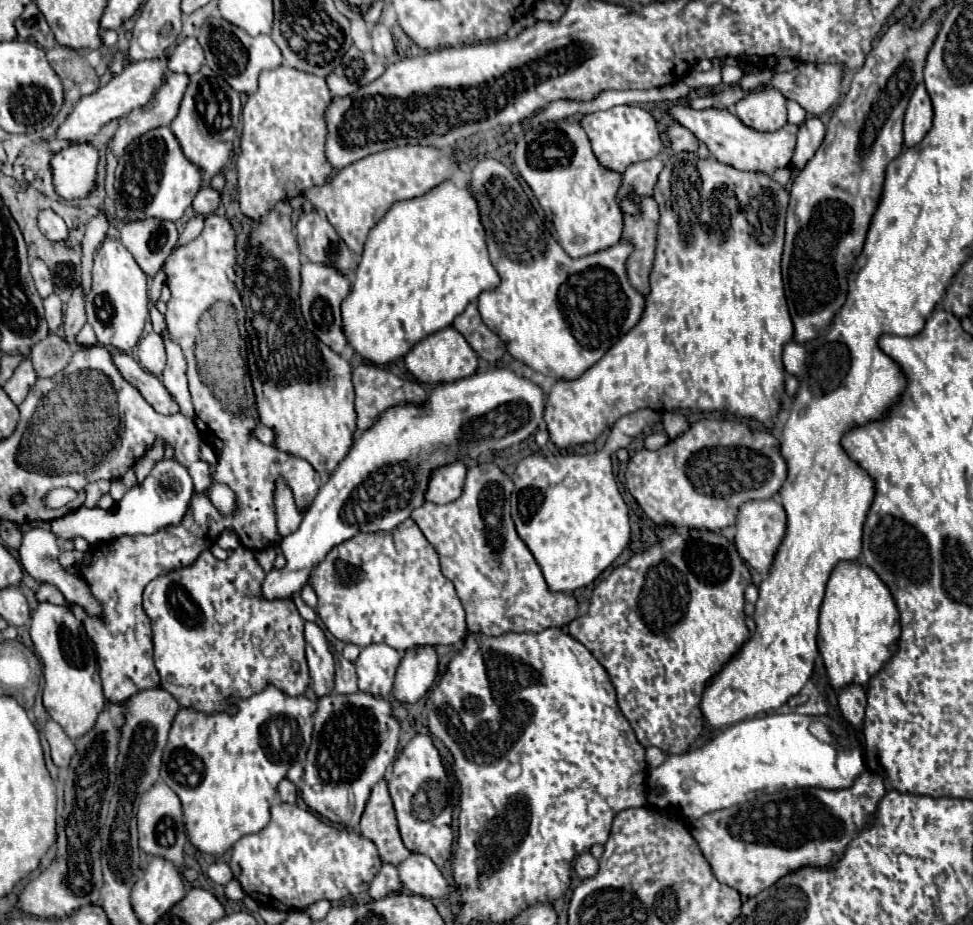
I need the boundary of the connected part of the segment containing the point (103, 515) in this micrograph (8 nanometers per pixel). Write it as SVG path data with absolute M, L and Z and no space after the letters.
M161 459L143 483L131 487L123 495L123 499L115 503L115 509L111 511L101 507L89 509L81 505L79 509L67 513L65 517L49 521L49 531L63 541L83 537L89 545L113 541L123 535L151 535L157 529L175 525L183 519L191 501L191 493L193 493L193 479L187 473L187 469L183 469L183 465L179 465L175 459Z

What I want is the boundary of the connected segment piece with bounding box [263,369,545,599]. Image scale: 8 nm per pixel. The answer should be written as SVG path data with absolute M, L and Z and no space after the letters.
M489 369L451 383L437 383L431 387L423 403L403 403L383 411L373 427L361 431L353 441L351 451L339 463L339 469L319 489L315 501L305 511L299 529L281 539L279 547L287 559L285 569L271 571L263 583L263 597L291 597L307 583L311 569L339 543L351 539L361 531L391 531L399 523L411 517L415 507L421 507L427 499L427 487L433 473L445 465L457 463L463 457L477 459L487 451L501 451L527 439L543 421L545 393L529 379L517 377L509 369Z

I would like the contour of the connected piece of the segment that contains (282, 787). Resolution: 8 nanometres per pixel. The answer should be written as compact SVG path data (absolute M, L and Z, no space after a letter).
M287 777L279 783L279 795L287 803L295 803L295 799L297 799L297 789L295 789L295 785Z

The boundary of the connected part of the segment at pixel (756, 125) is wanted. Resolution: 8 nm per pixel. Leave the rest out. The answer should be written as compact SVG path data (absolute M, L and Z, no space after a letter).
M755 89L735 107L739 121L755 131L773 133L787 123L785 97L777 89Z

